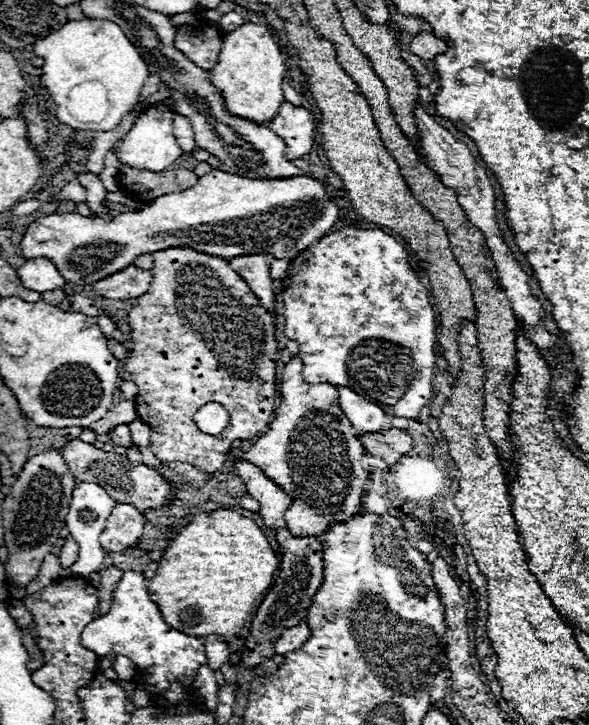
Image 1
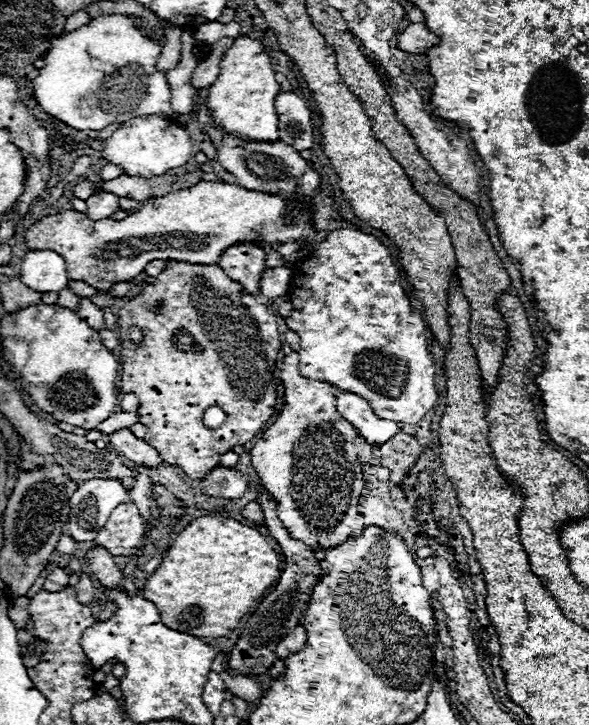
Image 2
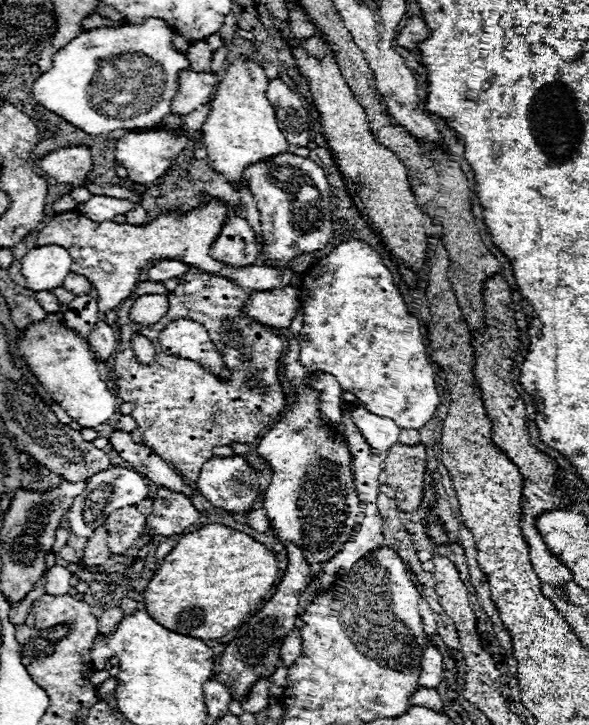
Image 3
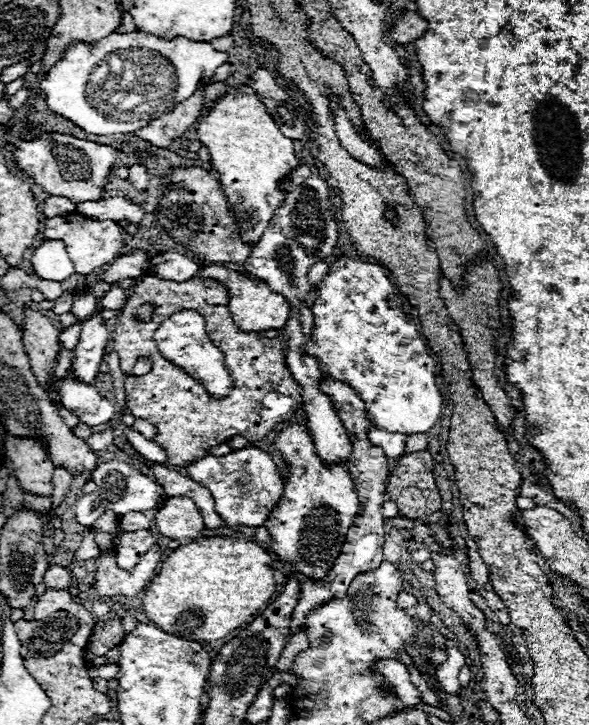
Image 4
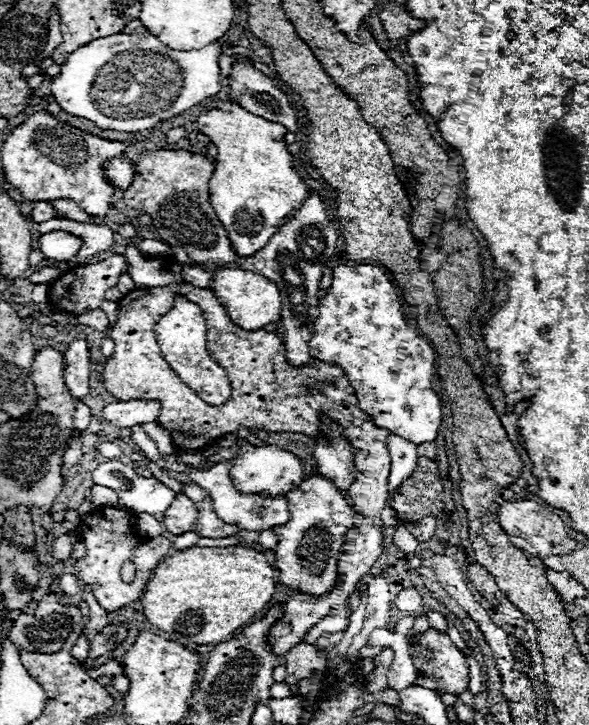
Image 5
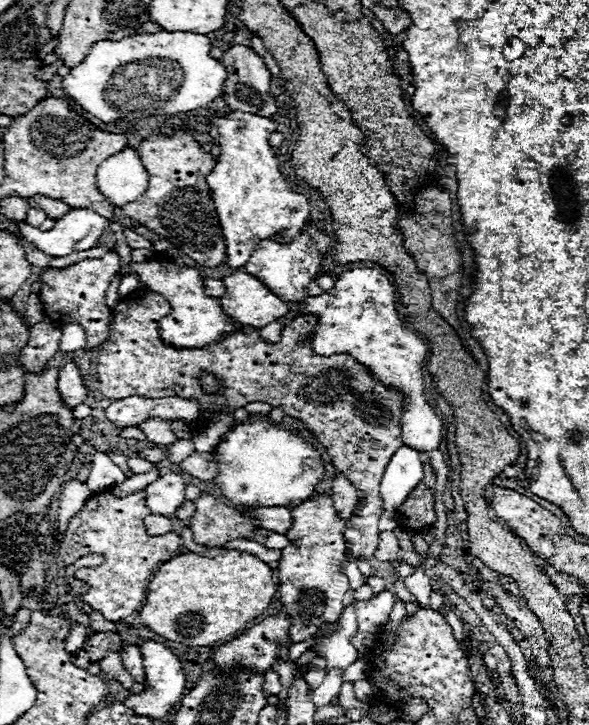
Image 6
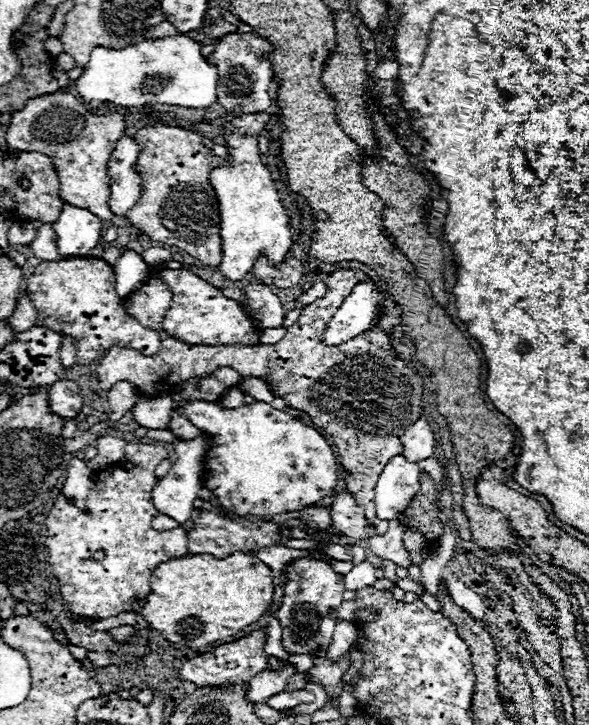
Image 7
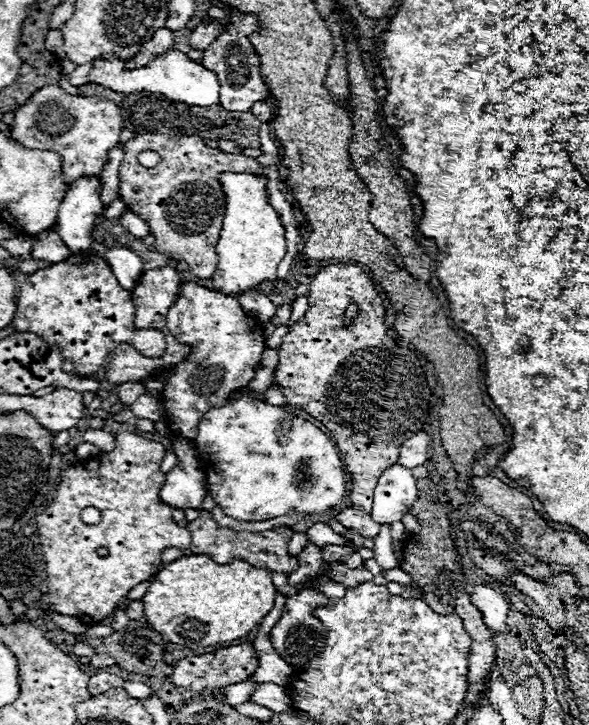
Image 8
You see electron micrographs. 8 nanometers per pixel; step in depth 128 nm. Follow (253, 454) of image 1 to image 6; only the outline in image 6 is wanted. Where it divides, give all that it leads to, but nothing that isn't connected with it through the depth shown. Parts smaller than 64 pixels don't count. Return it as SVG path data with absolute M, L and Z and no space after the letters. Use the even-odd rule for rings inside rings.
M234 272L222 278L224 296L220 304L228 316L232 316L242 326L262 328L288 314L288 306L270 288L264 286L260 278L248 272ZM314 492L310 498L306 498L302 504L292 508L292 528L284 534L292 544L282 550L282 556L278 560L278 590L280 590L280 600L284 602L284 612L292 618L292 642L306 640L314 636L324 622L334 622L340 618L340 612L344 608L342 598L348 590L348 578L342 574L342 564L344 564L344 554L346 554L346 544L344 544L344 530L346 522L338 516L332 496L328 494L318 494Z

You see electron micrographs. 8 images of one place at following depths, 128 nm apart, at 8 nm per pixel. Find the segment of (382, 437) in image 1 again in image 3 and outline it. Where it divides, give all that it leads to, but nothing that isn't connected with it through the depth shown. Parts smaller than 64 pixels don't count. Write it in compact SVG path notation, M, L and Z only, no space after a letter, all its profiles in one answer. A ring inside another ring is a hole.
M394 444L384 460L388 472L386 484L394 488L398 508L412 512L422 500L422 478L426 470L426 448L422 444Z

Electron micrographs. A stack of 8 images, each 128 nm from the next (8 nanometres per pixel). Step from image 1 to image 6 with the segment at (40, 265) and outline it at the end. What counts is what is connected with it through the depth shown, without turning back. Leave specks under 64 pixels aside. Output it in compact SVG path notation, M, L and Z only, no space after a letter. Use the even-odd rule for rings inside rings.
M70 210L64 218L56 220L56 226L48 232L32 228L26 222L22 222L18 230L22 238L26 242L34 242L38 250L50 256L70 256L74 252L94 248L108 222L110 220L92 210Z

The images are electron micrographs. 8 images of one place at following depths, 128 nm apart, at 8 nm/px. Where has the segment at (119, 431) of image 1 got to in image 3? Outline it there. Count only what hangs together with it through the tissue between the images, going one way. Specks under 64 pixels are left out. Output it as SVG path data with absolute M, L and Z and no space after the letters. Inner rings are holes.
M112 432L110 434L112 448L134 466L136 472L142 472L146 478L150 478L156 486L174 488L176 492L182 492L186 496L192 496L190 486L176 474L176 470L162 460L150 446L136 444L128 432Z

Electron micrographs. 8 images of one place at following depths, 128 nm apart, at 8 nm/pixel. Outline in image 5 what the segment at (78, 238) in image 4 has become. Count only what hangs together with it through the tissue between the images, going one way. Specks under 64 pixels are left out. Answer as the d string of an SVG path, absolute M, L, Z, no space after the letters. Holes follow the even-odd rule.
M52 218L46 222L40 222L36 226L36 230L40 234L48 234L48 232L68 232L74 234L82 240L82 248L78 250L78 260L76 264L88 264L90 258L94 258L96 254L108 250L114 244L114 232L104 226L104 224L86 224L86 222L74 222L74 220L66 220L66 218Z

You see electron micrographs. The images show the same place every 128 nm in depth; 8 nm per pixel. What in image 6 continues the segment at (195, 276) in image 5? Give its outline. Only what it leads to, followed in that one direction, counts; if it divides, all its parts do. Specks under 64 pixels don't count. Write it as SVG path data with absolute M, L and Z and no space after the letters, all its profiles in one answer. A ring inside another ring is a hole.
M204 278L204 290L206 290L206 294L212 296L212 298L220 298L220 296L224 294L224 286L222 286L222 282L216 280L216 278Z

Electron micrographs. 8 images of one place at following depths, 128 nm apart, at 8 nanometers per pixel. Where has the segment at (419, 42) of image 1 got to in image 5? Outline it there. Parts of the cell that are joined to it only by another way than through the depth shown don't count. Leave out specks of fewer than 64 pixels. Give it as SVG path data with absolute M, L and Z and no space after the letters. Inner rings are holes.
M389 2L388 6L378 16L380 16L380 20L384 24L384 30L386 30L386 36L390 40L408 38L410 34L414 34L414 32L418 32L418 30L422 30L426 26L424 20L412 18L406 12L406 6L395 2Z

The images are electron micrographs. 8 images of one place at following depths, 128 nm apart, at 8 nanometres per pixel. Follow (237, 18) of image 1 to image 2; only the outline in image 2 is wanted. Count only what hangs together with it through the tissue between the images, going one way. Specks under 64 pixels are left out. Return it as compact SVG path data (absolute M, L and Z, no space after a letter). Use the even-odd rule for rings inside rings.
M232 20L228 24L215 21L199 26L194 33L194 37L201 43L212 45L222 36L232 36L234 38L238 34L240 34L240 24L236 20Z

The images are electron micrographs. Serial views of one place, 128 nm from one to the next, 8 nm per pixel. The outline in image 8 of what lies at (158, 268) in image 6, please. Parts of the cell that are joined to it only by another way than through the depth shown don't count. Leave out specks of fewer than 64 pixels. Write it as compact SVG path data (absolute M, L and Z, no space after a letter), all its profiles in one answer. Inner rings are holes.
M182 280L178 300L166 314L166 324L170 334L190 344L194 352L164 382L160 392L166 404L164 422L174 434L192 440L198 434L202 414L210 408L224 406L236 390L242 390L254 378L254 366L260 362L266 338L262 324L248 316L234 296L208 290L192 280Z

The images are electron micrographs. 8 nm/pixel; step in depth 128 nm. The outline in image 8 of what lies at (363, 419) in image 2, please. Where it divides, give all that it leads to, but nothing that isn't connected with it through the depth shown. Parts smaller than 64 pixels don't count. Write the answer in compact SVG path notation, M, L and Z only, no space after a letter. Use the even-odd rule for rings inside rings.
M394 464L378 478L374 490L374 508L370 516L378 524L398 522L416 500L418 488L412 470L404 468L402 464Z

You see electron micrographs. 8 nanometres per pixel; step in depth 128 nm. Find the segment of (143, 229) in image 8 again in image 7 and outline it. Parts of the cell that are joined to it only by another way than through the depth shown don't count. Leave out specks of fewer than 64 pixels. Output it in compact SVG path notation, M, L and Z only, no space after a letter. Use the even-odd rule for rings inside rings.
M128 136L118 140L118 148L108 160L110 208L114 214L124 216L142 194L142 176L136 170L140 148Z

